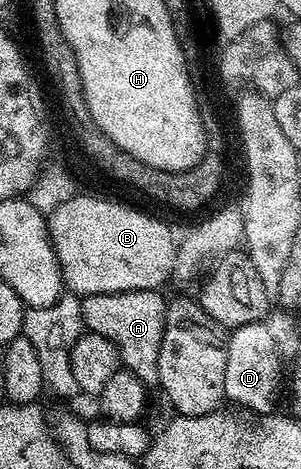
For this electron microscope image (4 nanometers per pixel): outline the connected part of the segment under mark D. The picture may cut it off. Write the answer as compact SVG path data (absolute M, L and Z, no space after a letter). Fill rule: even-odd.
M263 321L237 326L231 331L232 339L226 342L226 384L224 397L233 407L251 410L253 414L271 414L277 409L276 393L280 390L280 346L276 334Z

